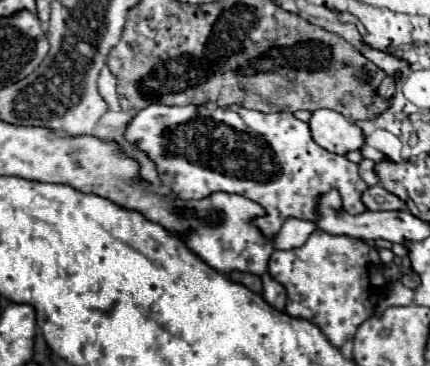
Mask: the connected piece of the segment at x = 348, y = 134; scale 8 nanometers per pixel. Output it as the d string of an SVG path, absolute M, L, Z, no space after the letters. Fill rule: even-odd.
M315 110L309 126L313 140L327 152L339 156L345 156L351 150L361 150L365 144L363 130L335 110Z

